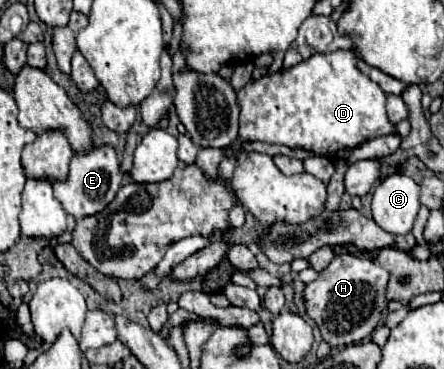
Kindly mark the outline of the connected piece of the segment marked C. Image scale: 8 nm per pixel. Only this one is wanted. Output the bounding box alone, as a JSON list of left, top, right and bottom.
[371,173,419,235]

